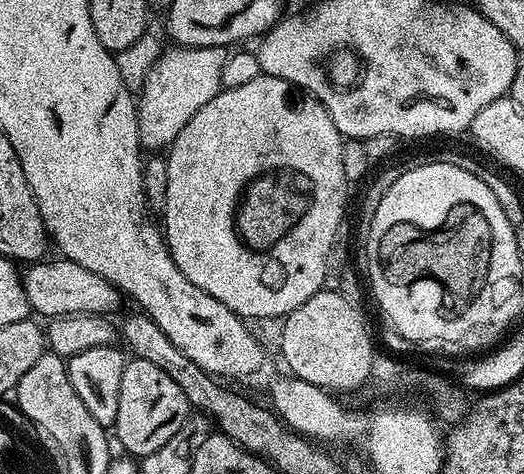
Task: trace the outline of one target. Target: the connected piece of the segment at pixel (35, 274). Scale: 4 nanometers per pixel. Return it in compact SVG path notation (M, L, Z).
M57 258L51 263L31 262L31 267L21 272L22 288L30 302L30 310L35 316L46 315L47 320L72 313L96 313L110 317L113 316L113 311L124 303L122 292L113 287L107 279L92 273L92 269L84 269L84 265L73 263L71 259Z

